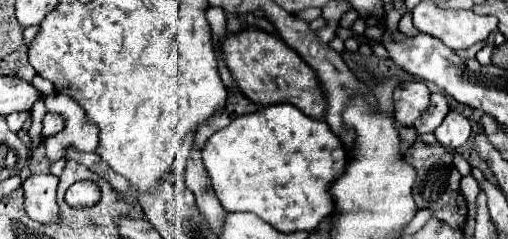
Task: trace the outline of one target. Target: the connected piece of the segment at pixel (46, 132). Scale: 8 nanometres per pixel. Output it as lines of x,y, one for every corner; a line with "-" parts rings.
51,112
45,114
45,120
43,120
43,136
45,138
59,134
63,128
65,128
65,120
61,114
51,114

